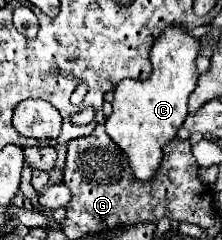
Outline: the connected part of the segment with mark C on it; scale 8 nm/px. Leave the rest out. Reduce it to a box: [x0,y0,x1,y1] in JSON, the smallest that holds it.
[106,28,198,180]

